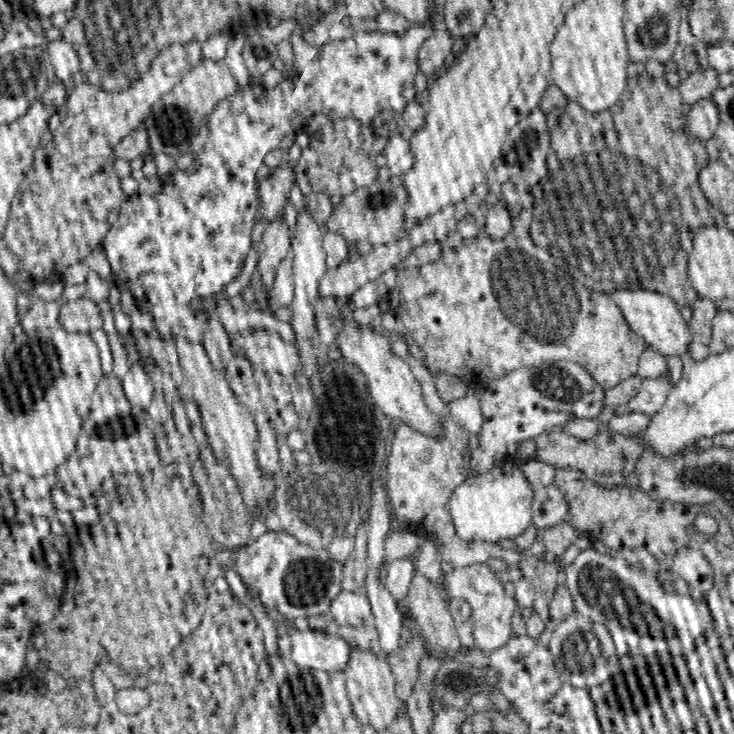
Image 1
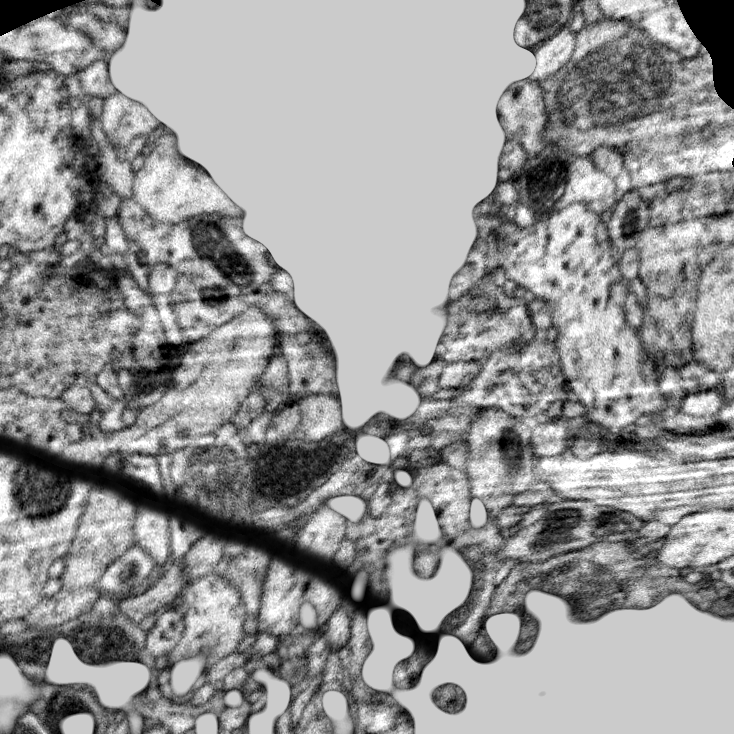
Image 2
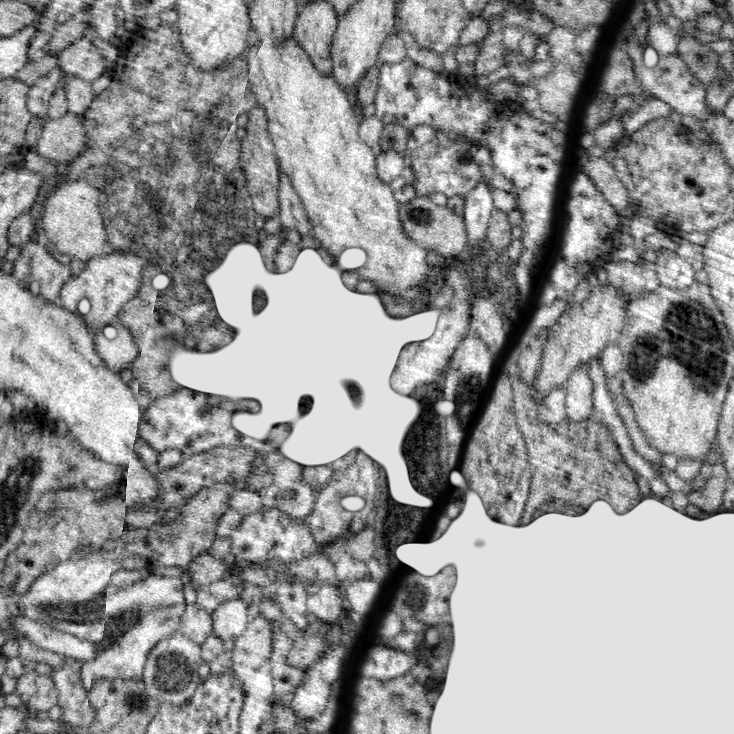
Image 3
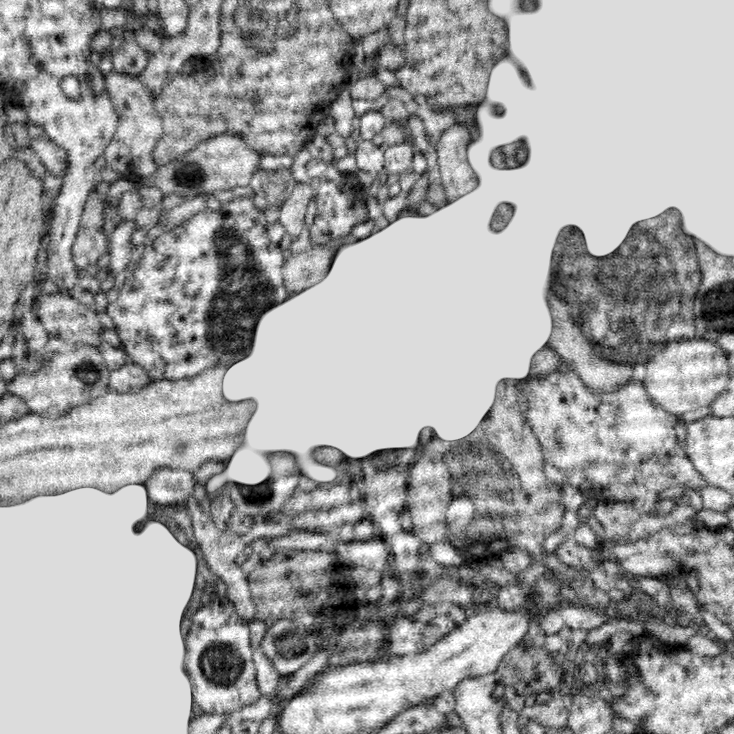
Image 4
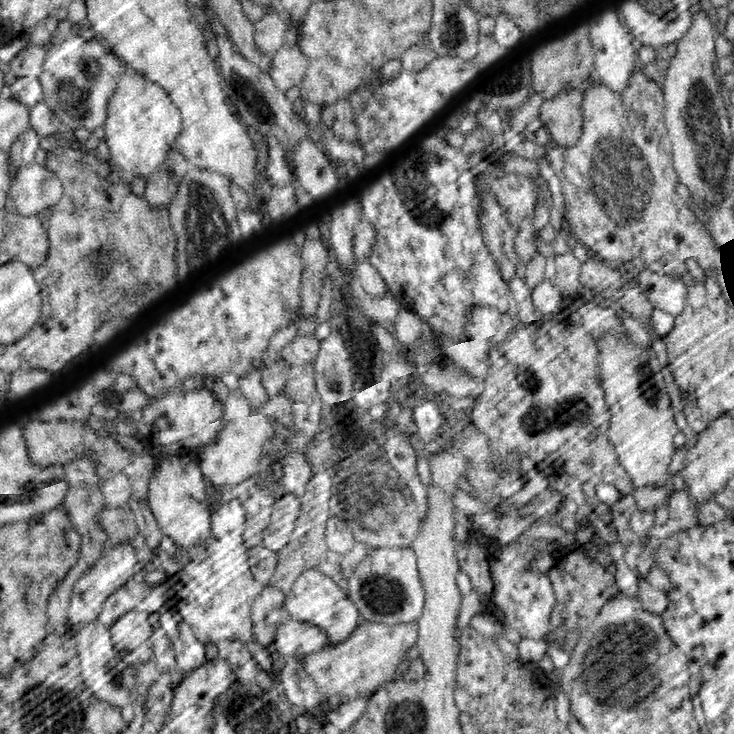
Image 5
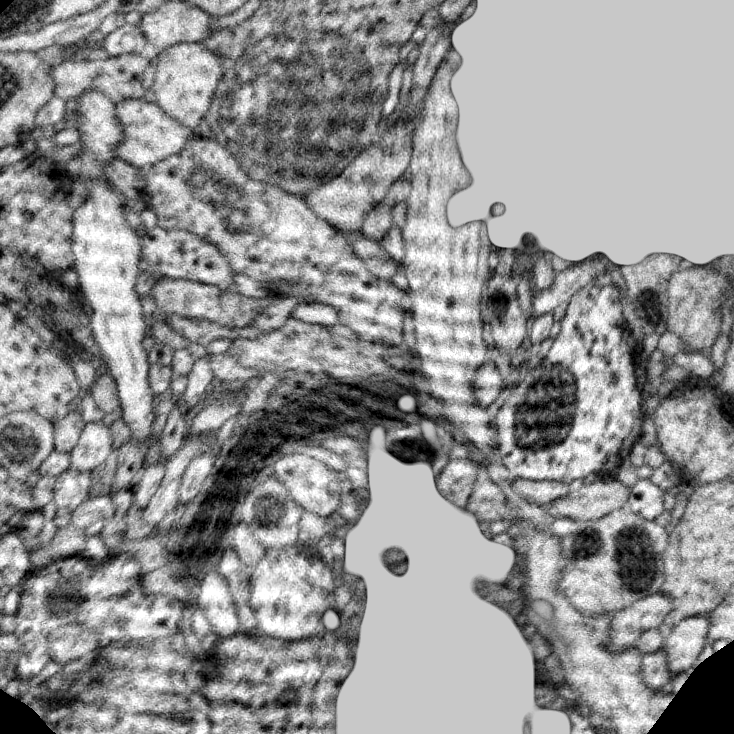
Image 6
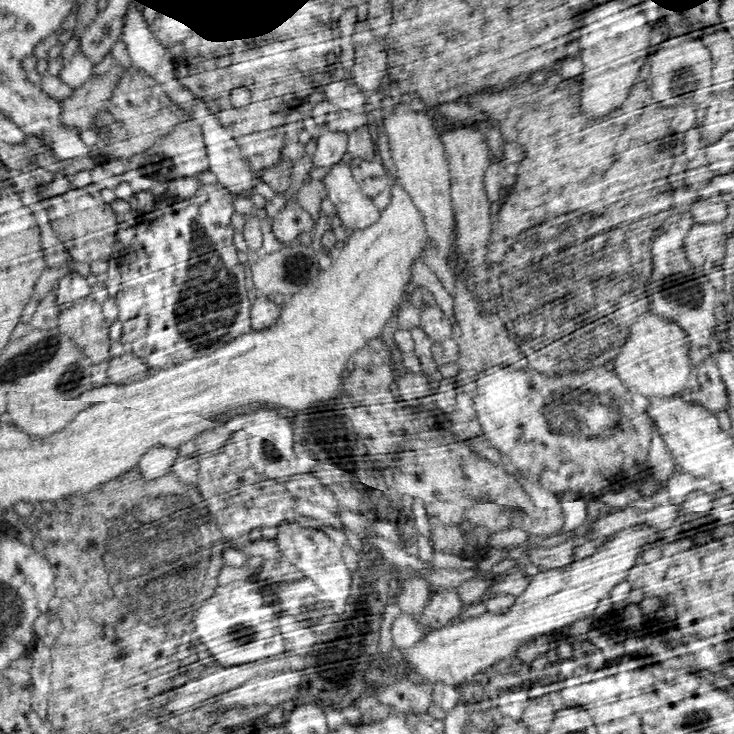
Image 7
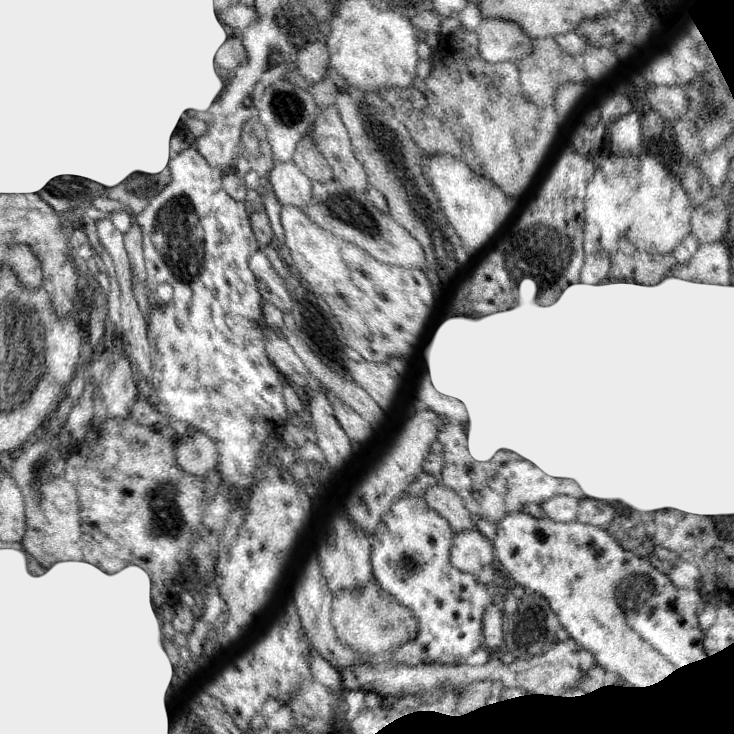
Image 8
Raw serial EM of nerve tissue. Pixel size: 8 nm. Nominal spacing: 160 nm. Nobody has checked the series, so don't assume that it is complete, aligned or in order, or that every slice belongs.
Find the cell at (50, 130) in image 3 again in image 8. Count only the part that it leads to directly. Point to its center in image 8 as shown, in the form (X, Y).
(548, 67)

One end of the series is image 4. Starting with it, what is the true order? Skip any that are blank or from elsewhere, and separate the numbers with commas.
4, 7, 6, 3, 1, 2, 5, 8

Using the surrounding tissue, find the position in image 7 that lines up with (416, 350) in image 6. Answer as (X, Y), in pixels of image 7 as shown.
(347, 365)

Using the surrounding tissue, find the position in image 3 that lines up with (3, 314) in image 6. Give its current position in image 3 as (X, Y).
(98, 554)

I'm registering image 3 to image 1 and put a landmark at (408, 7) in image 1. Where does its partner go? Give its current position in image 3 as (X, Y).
(372, 33)

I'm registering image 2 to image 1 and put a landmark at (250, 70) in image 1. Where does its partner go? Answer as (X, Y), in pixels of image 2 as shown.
(610, 230)

